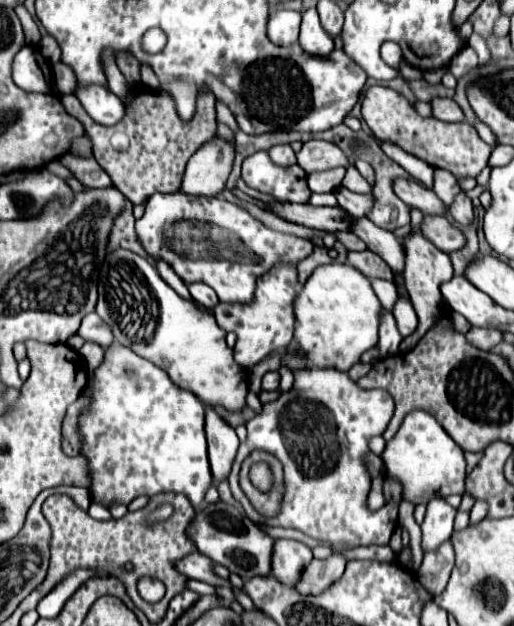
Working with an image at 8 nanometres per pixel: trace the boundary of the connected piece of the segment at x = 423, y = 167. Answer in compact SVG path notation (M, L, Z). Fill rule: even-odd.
M381 142L381 148L389 158L393 158L399 166L403 166L411 178L415 178L417 182L423 182L427 188L433 186L433 168L427 162L421 162L411 154L405 154L405 150L401 150L393 142Z

